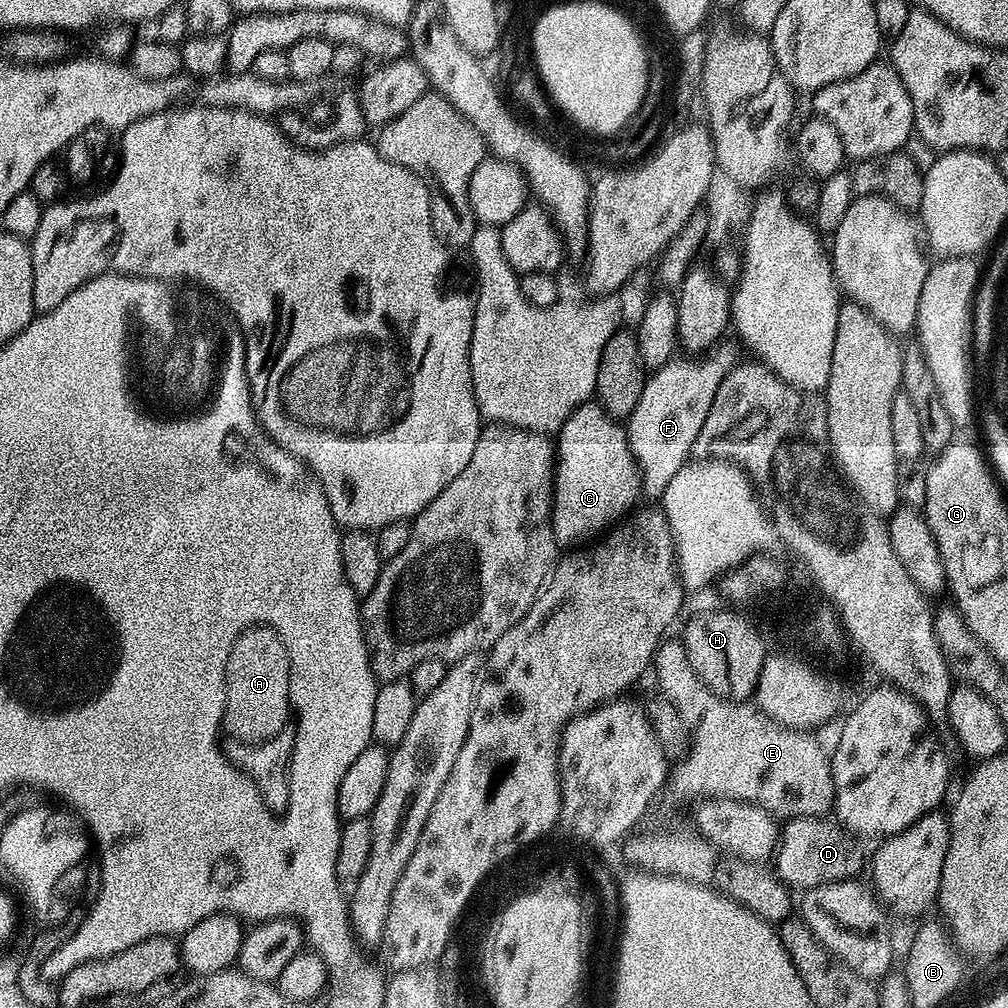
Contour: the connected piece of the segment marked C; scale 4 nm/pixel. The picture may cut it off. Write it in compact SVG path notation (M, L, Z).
M599 403L581 404L572 412L556 436L551 522L557 545L574 548L598 532L603 533L614 522L612 520L622 515L637 496L639 498L641 492L640 469L629 450L627 431L623 425L613 420Z

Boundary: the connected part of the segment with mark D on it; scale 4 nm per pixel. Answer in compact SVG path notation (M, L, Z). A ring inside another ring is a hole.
M794 816L783 825L774 853L774 871L789 889L807 890L839 880L855 880L863 868L865 871L866 852L864 856L861 841L847 828L829 820L818 816Z

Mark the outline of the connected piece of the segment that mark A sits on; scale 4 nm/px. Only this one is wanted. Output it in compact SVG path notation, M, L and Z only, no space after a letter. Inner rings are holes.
M256 632L246 636L232 656L230 666L230 694L228 694L228 718L232 732L242 738L269 736L280 727L284 719L287 673L284 654L271 633Z

